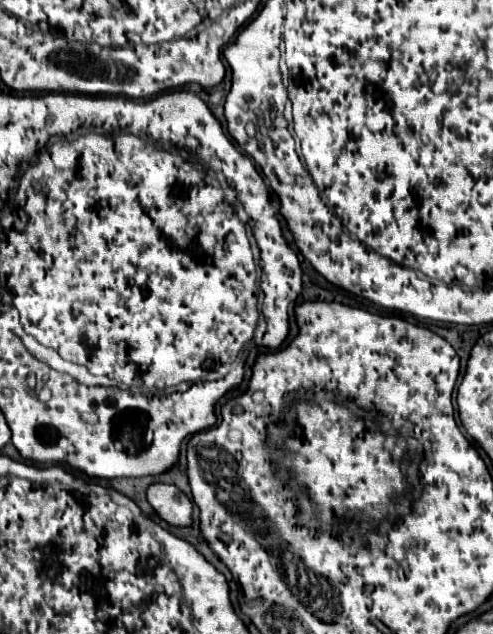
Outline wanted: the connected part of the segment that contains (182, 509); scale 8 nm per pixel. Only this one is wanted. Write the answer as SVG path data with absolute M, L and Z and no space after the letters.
M153 483L147 487L147 501L157 511L161 519L171 525L191 525L193 505L185 493L181 493L175 485L167 483Z

